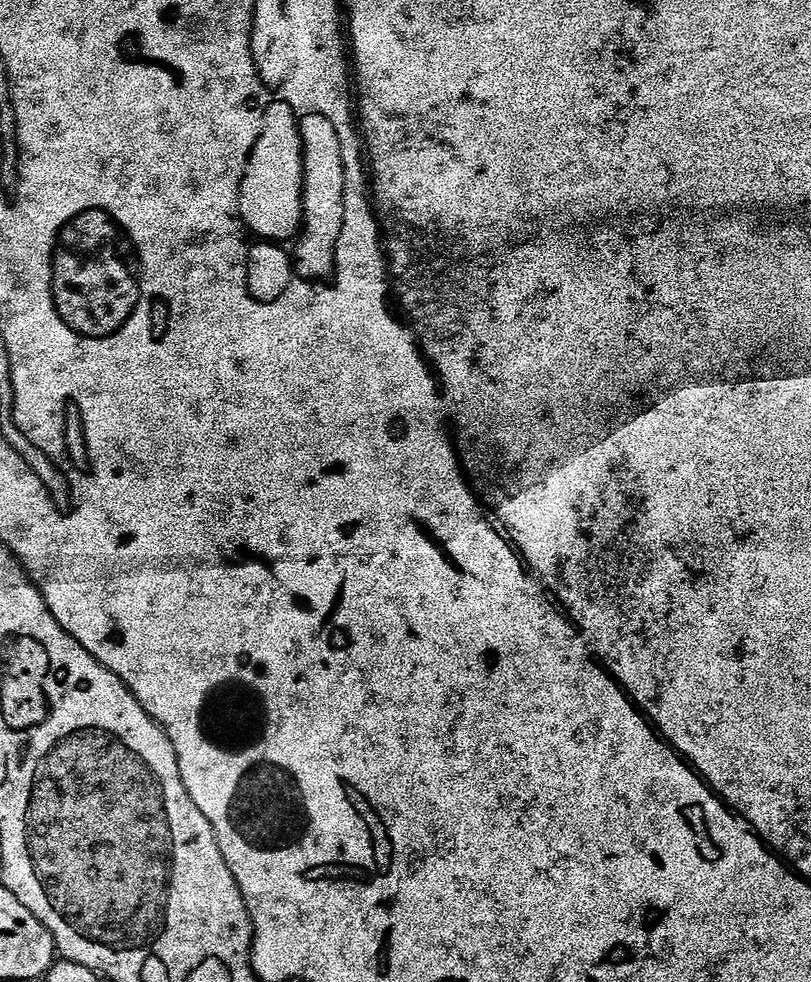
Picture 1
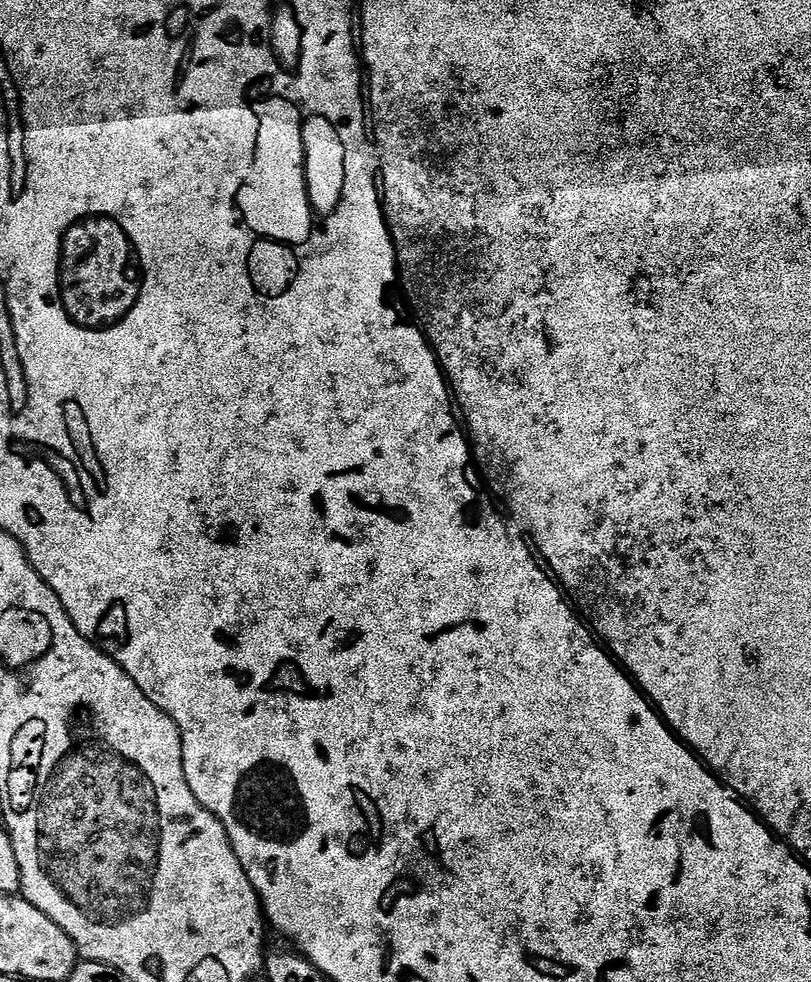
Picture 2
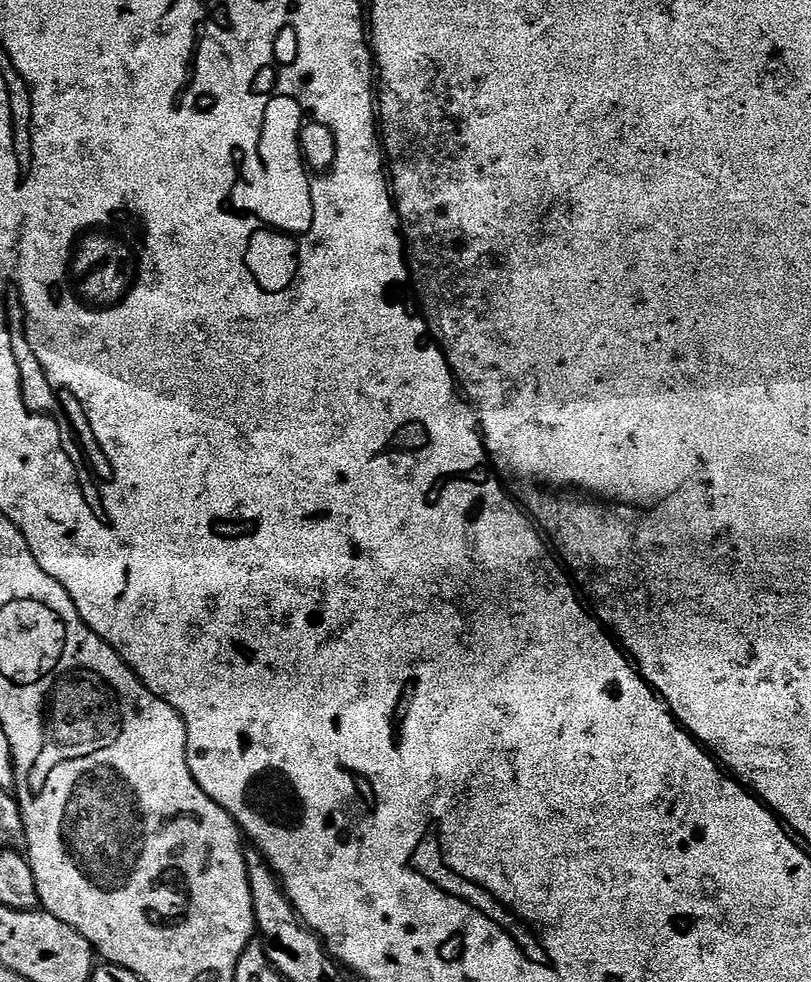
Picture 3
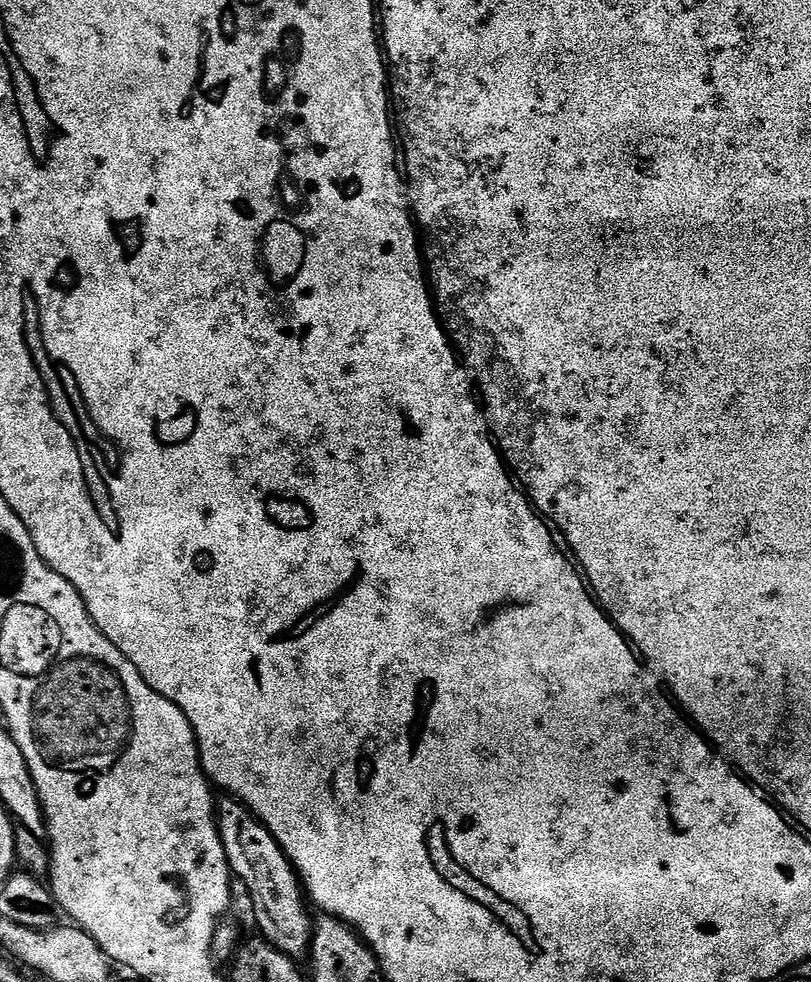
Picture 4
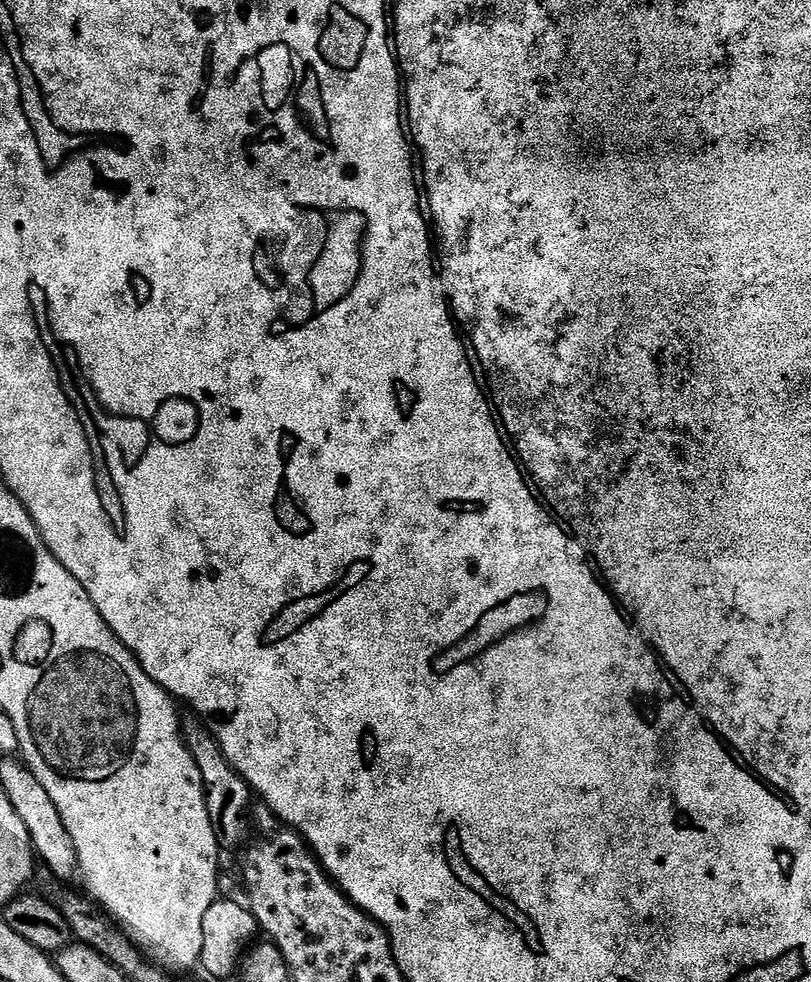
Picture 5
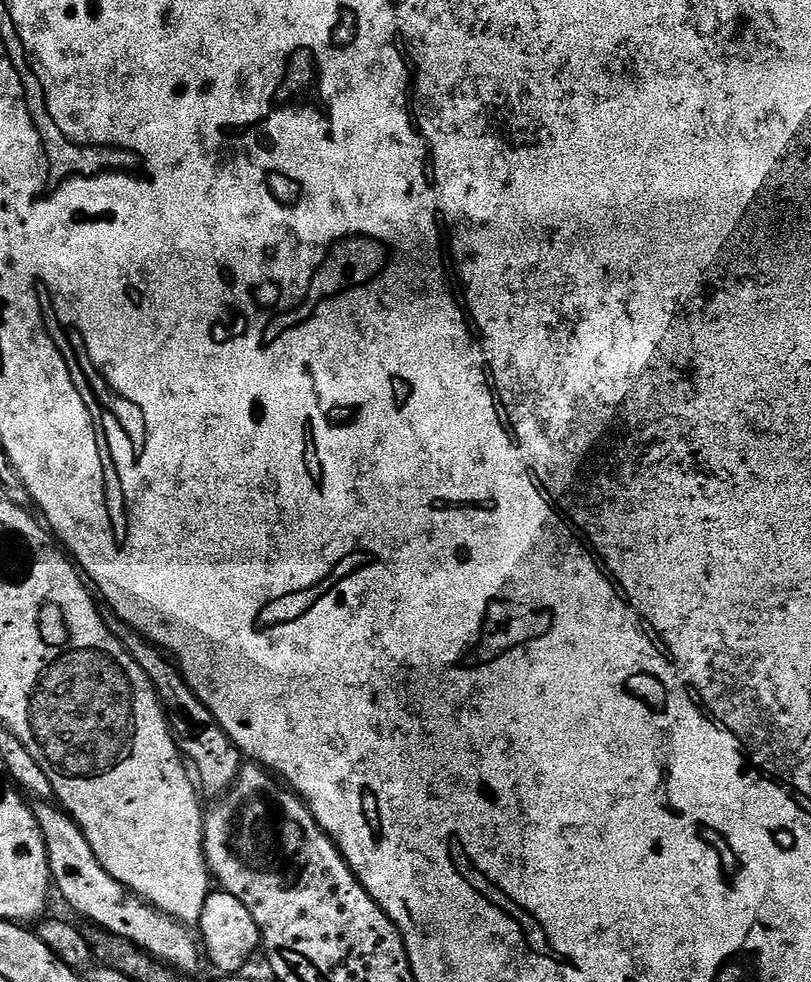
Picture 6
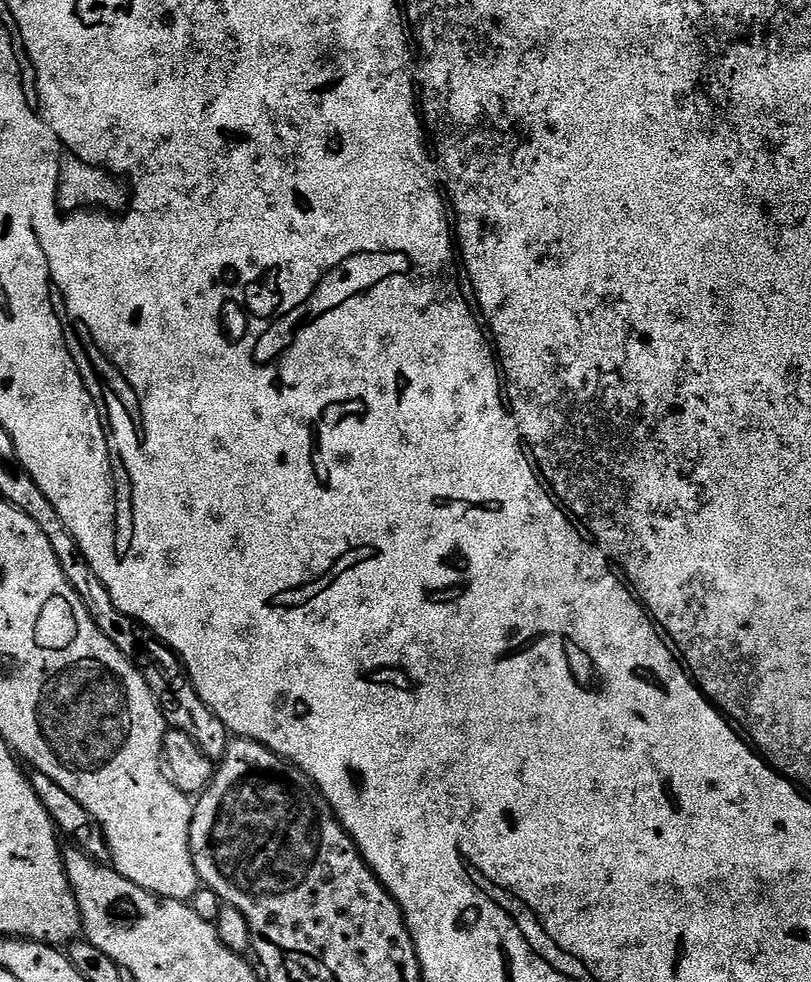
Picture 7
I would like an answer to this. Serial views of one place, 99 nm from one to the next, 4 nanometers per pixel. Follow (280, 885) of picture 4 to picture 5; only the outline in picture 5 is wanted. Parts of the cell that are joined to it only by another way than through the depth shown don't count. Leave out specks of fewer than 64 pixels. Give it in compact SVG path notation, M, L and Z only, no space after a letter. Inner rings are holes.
M188 714L188 717L185 715L180 721L180 732L183 734L184 743L187 744L194 762L202 774L206 806L210 814L210 822L216 831L217 840L222 842L225 849L232 848L235 844L241 843L240 845L243 845L249 839L248 820L250 824L250 808L248 812L248 803L254 800L252 789L228 765L226 754L222 754L220 744L216 741L216 736L206 727L199 715Z

